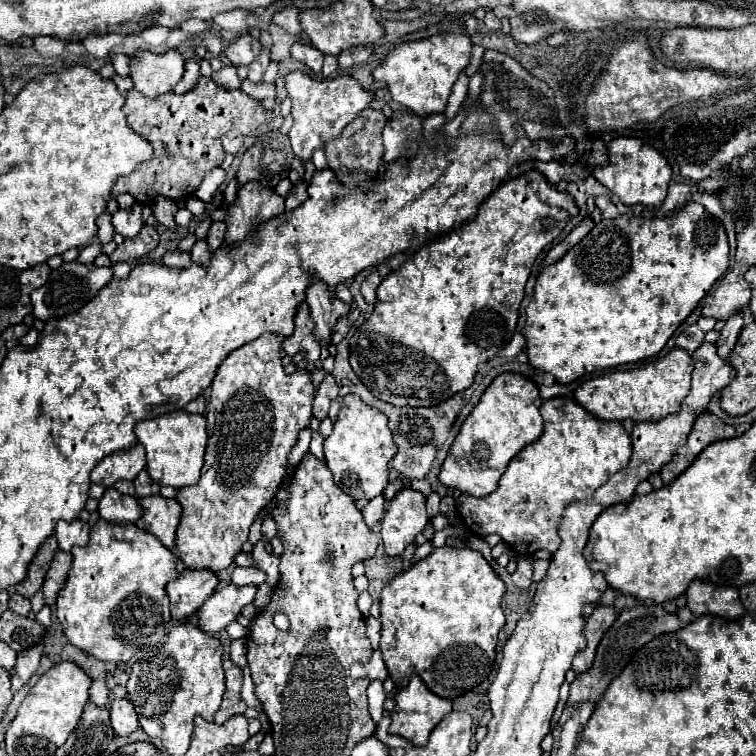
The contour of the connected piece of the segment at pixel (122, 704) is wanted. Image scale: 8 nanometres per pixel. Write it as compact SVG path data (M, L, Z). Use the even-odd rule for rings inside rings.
M126 698L110 702L110 722L118 736L128 736L140 728L136 710L130 704L130 700L126 700Z

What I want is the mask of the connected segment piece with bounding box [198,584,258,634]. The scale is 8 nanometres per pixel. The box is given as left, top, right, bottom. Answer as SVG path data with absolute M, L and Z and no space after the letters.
M228 584L222 590L216 590L198 610L200 628L210 634L224 630L230 622L238 618L240 610L254 600L256 590L258 590L256 584L248 584L248 586Z

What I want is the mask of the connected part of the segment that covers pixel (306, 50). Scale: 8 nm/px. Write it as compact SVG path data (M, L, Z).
M294 44L292 46L292 58L306 64L314 74L320 74L322 70L322 60L324 60L324 54L320 50L316 50L314 46L306 46L306 44Z

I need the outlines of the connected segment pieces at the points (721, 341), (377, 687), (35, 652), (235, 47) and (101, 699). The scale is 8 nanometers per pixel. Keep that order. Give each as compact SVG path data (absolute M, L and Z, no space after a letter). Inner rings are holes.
M740 312L738 316L732 316L732 318L724 324L724 328L722 328L722 332L720 332L720 338L718 338L718 342L716 342L716 354L718 354L722 360L728 360L728 354L730 354L730 350L734 348L736 338L738 338L738 332L740 332L742 326L744 326L742 312Z
M374 680L368 686L368 704L370 704L370 716L378 722L384 714L384 702L386 702L386 692L382 688L380 680Z
M36 644L34 648L18 654L18 662L16 666L10 670L12 676L12 692L18 692L22 686L28 684L28 680L34 676L38 664L42 658L42 646Z
M250 34L240 36L226 48L226 58L232 62L232 66L250 66L256 56L260 54L260 42L254 40Z
M94 680L90 686L90 702L98 708L106 708L108 704L108 688L102 680Z

